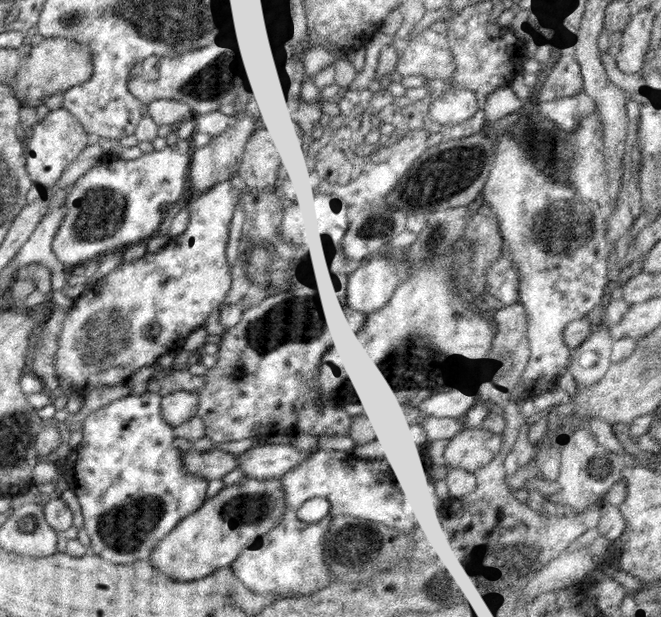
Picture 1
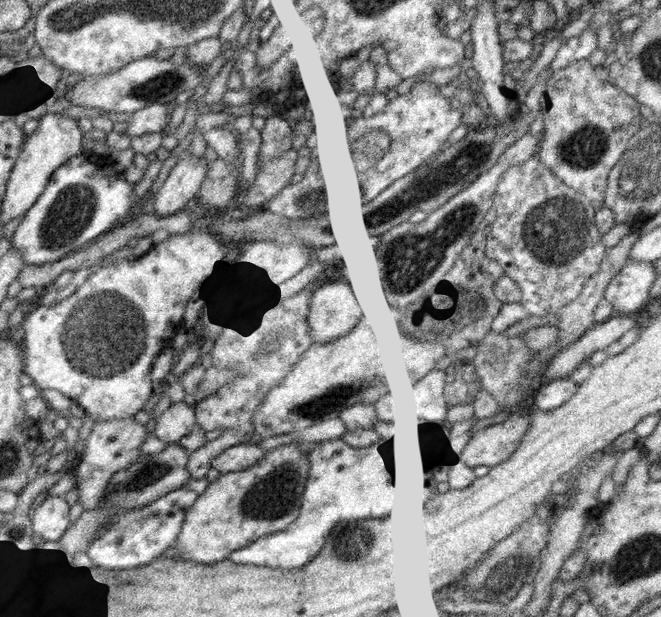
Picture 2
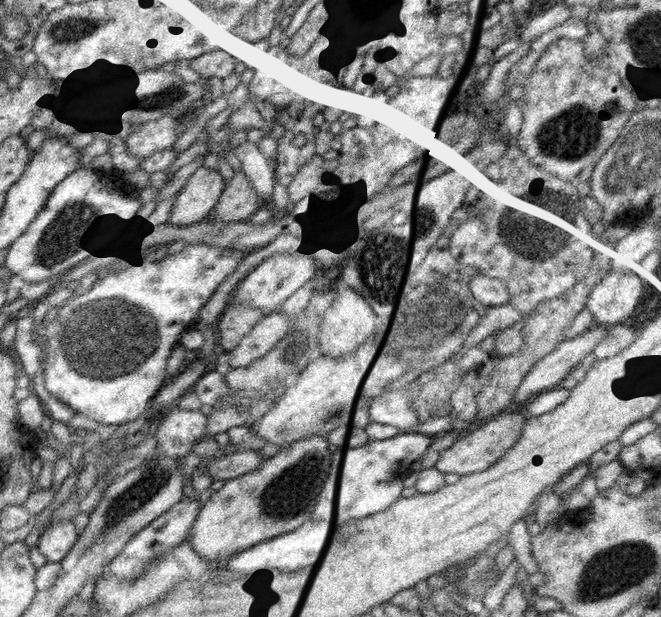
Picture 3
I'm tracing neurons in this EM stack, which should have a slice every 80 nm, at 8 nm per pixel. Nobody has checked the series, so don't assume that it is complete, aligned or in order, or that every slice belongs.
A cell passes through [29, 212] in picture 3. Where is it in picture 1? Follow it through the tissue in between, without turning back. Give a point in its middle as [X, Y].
[56, 141]

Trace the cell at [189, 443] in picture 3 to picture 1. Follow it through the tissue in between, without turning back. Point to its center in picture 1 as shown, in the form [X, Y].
[177, 407]

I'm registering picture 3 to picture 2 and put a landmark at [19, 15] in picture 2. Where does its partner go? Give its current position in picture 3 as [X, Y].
[24, 27]

